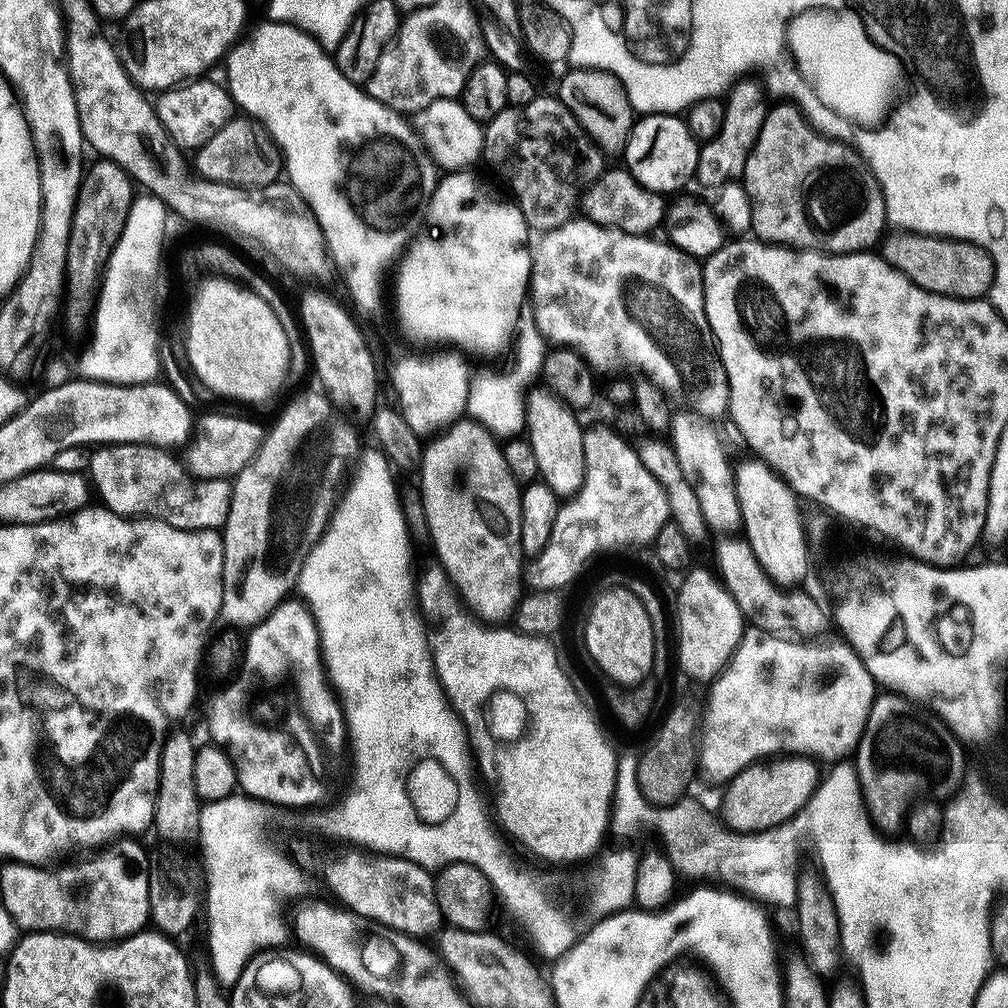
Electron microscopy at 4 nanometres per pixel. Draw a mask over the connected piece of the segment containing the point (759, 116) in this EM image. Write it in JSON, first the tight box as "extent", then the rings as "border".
{"extent":[695,78,769,190],"border":[[[752,78],[741,79],[727,93],[724,100],[724,117],[718,134],[714,134],[712,140],[705,140],[700,144],[700,157],[695,174],[697,181],[701,180],[706,187],[716,190],[743,177],[746,158],[762,130],[762,122],[768,113],[769,105],[764,104],[764,100],[766,101],[765,89]]]}

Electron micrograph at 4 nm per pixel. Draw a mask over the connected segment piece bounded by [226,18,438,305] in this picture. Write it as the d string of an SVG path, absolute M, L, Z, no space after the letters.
M265 19L265 24L260 24L252 33L236 41L232 45L227 57L228 80L226 87L232 96L232 103L241 113L255 118L262 125L265 133L282 153L282 168L286 173L287 183L302 194L306 206L312 211L312 216L322 226L322 234L328 246L328 254L339 273L346 274L348 278L348 288L352 291L352 300L375 305L380 296L380 275L384 272L384 267L401 255L401 252L410 244L413 238L421 231L424 222L424 213L428 210L428 203L436 189L438 179L438 169L436 163L432 161L432 156L424 143L420 140L415 127L408 124L403 115L395 112L390 106L378 102L361 85L356 84L336 65L335 59L322 47L313 36L296 28L293 24L282 24L278 20Z

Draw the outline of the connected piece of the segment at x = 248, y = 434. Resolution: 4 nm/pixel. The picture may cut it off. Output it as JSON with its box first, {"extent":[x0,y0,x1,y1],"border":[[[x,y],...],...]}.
{"extent":[183,412,266,480],"border":[[[208,412],[197,419],[194,431],[183,449],[183,463],[187,471],[202,480],[223,480],[234,478],[254,458],[264,441],[266,432],[244,416],[223,416],[220,412]]]}

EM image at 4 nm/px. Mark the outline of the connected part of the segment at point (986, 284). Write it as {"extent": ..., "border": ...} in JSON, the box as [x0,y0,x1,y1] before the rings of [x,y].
{"extent":[882,230,996,300],"border":[[[900,230],[892,235],[896,236],[889,235],[882,244],[884,260],[906,274],[906,278],[922,286],[922,290],[959,300],[987,297],[996,277],[996,266],[992,256],[982,246],[968,240],[950,240],[946,236],[923,236],[921,232]]]}

